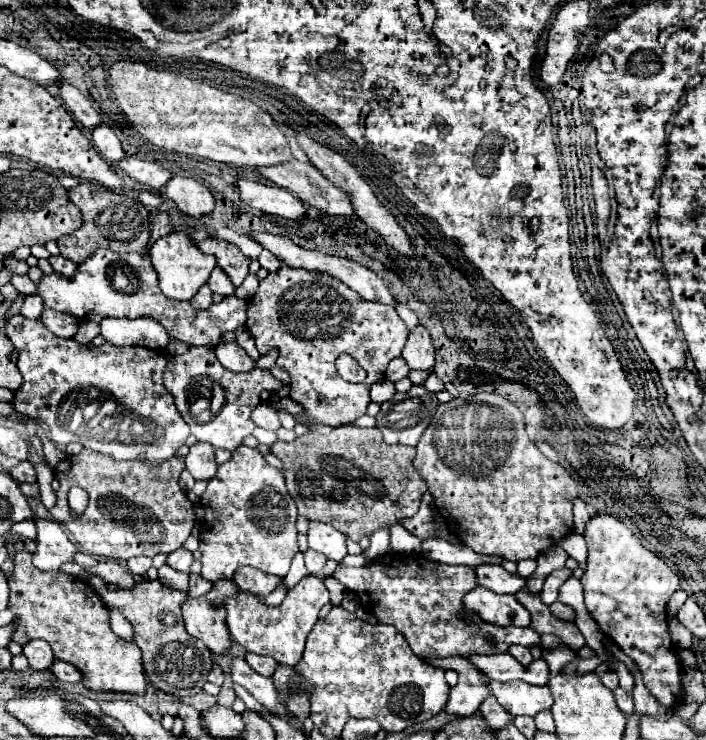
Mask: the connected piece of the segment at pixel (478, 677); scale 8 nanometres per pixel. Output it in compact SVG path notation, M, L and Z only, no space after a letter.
M436 659L438 667L450 667L460 675L460 681L456 687L452 687L452 695L448 699L448 707L444 709L446 713L464 717L464 715L474 715L480 707L480 703L492 695L490 687L484 683L486 673L476 669L468 659Z

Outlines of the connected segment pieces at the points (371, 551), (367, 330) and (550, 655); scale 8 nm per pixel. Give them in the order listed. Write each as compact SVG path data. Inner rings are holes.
M380 529L380 531L376 531L376 535L372 535L374 539L370 541L370 547L364 551L364 553L368 553L368 557L370 559L378 559L380 555L384 555L386 553L386 547L388 547L388 529Z
M284 263L276 273L268 273L268 277L260 281L256 295L248 301L246 329L254 337L256 349L260 351L260 355L278 351L276 365L290 373L290 387L292 387L290 399L296 401L300 407L304 407L304 411L312 421L322 425L332 425L332 427L352 423L354 419L366 413L366 407L370 403L370 395L368 395L370 385L384 379L386 365L394 357L400 357L400 351L408 337L408 327L398 317L394 307L376 303L376 301L364 301L360 299L360 295L356 295L356 291L352 291L336 277L330 277L326 273L294 269ZM342 353L348 353L360 363L360 367L366 369L368 377L364 383L350 385L336 373L334 361Z
M566 645L543 651L542 658L548 663L550 676L556 675L570 661L574 659L576 652Z

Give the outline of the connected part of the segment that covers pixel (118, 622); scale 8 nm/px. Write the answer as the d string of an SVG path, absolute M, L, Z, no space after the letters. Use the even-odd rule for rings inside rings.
M112 611L112 613L110 613L110 621L112 621L112 631L114 631L118 637L122 637L122 639L126 639L126 641L134 641L134 639L132 639L132 625L130 625L122 615L118 615L118 611Z

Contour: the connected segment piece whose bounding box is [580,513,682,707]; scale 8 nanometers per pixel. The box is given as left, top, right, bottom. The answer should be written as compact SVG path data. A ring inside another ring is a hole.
M598 513L596 517L592 517L586 525L584 539L588 545L588 569L584 571L580 581L584 587L584 601L592 619L602 629L602 633L608 639L612 639L638 665L646 689L658 699L658 703L662 703L664 707L674 707L680 701L682 693L682 663L676 657L668 633L666 603L672 597L672 593L680 587L680 579L664 563L664 559L660 559L654 551L644 547L638 533L632 533L628 525L624 525L610 513Z

